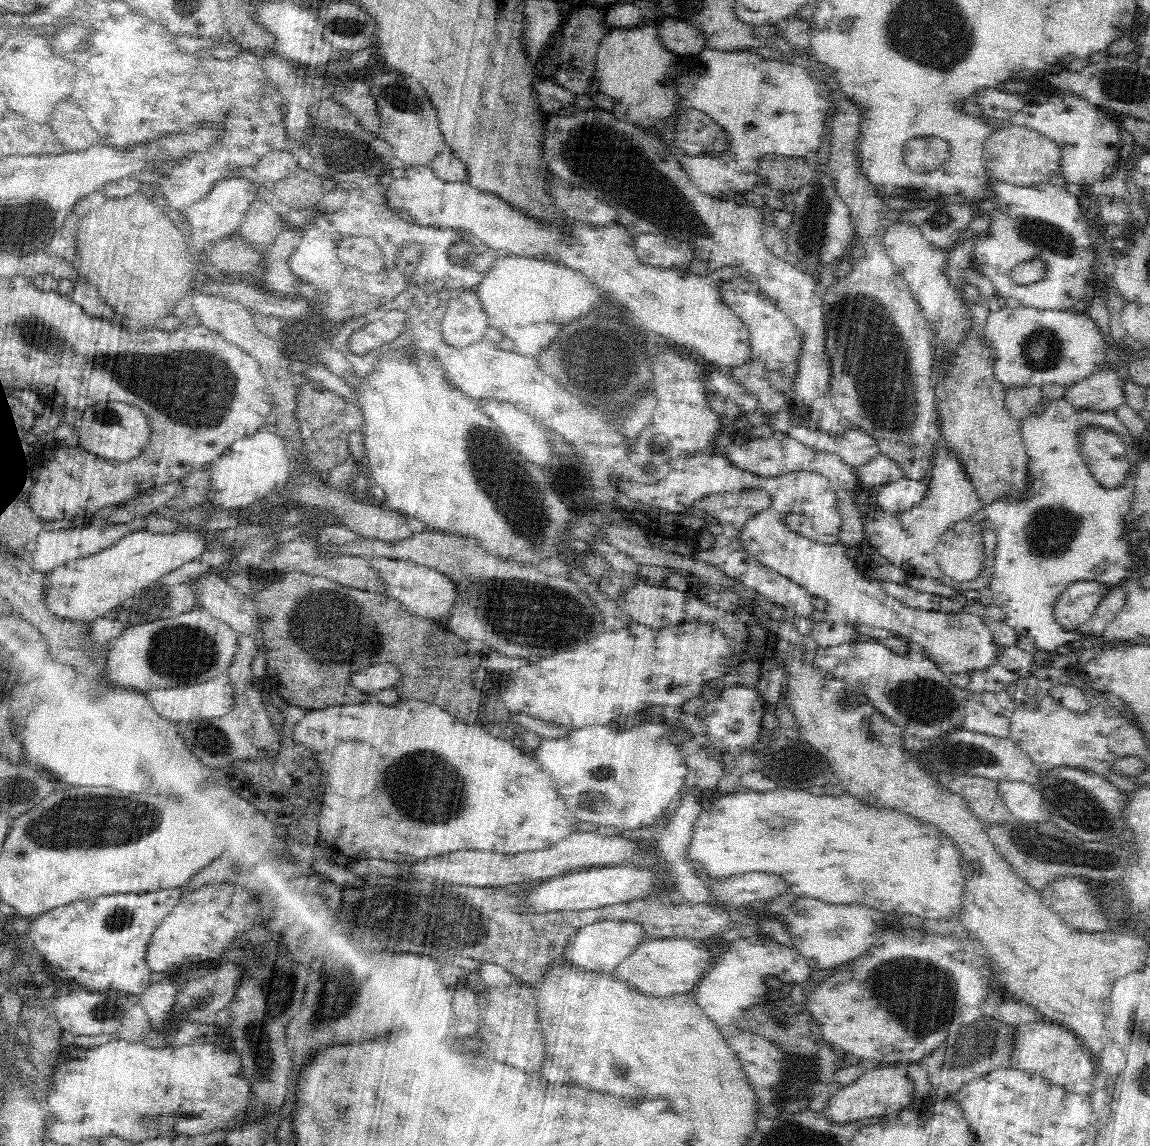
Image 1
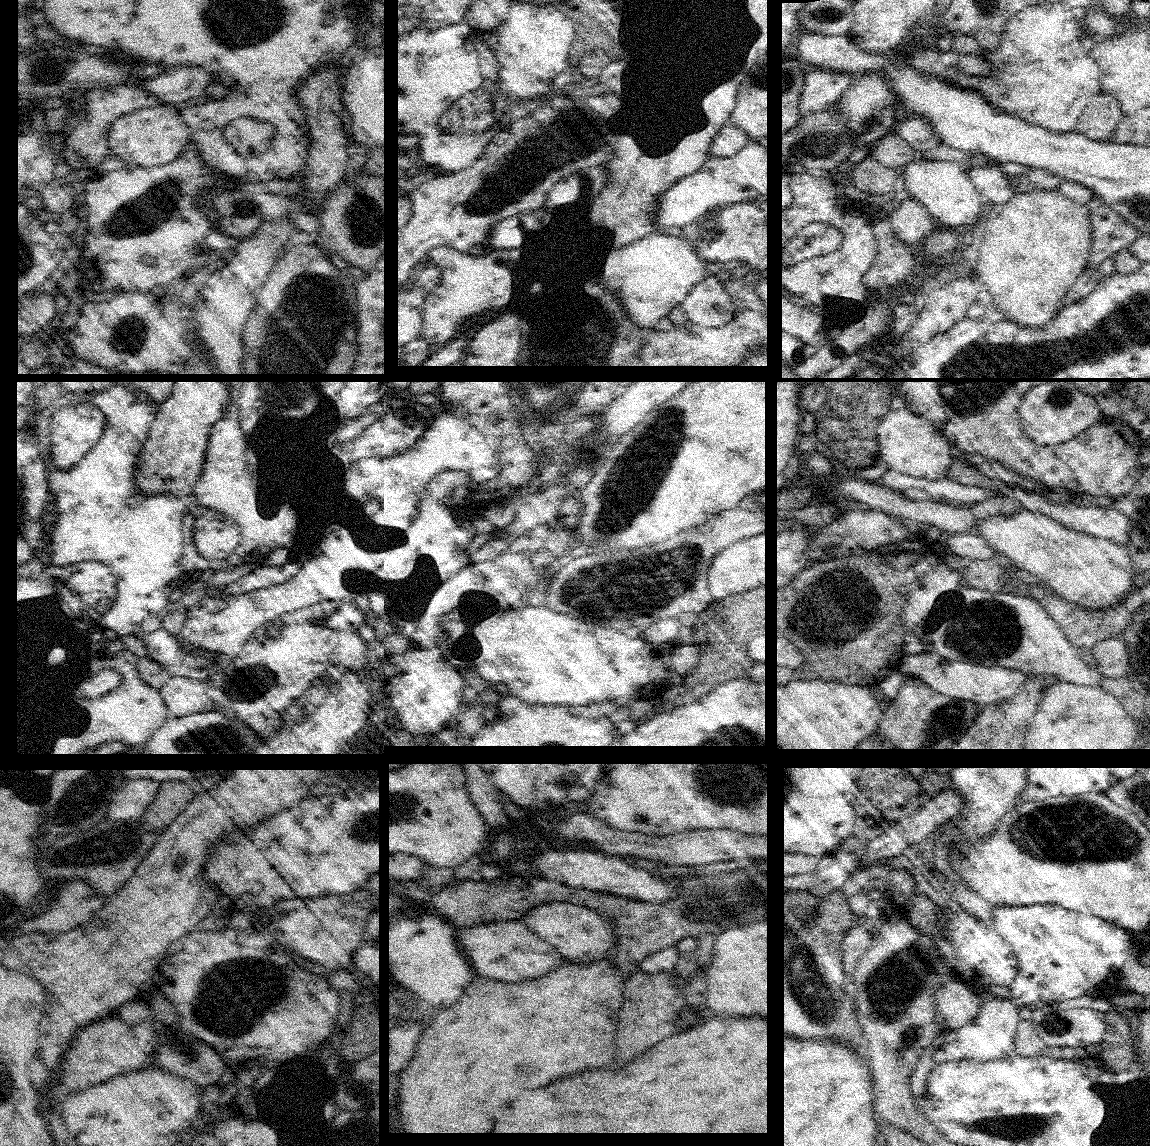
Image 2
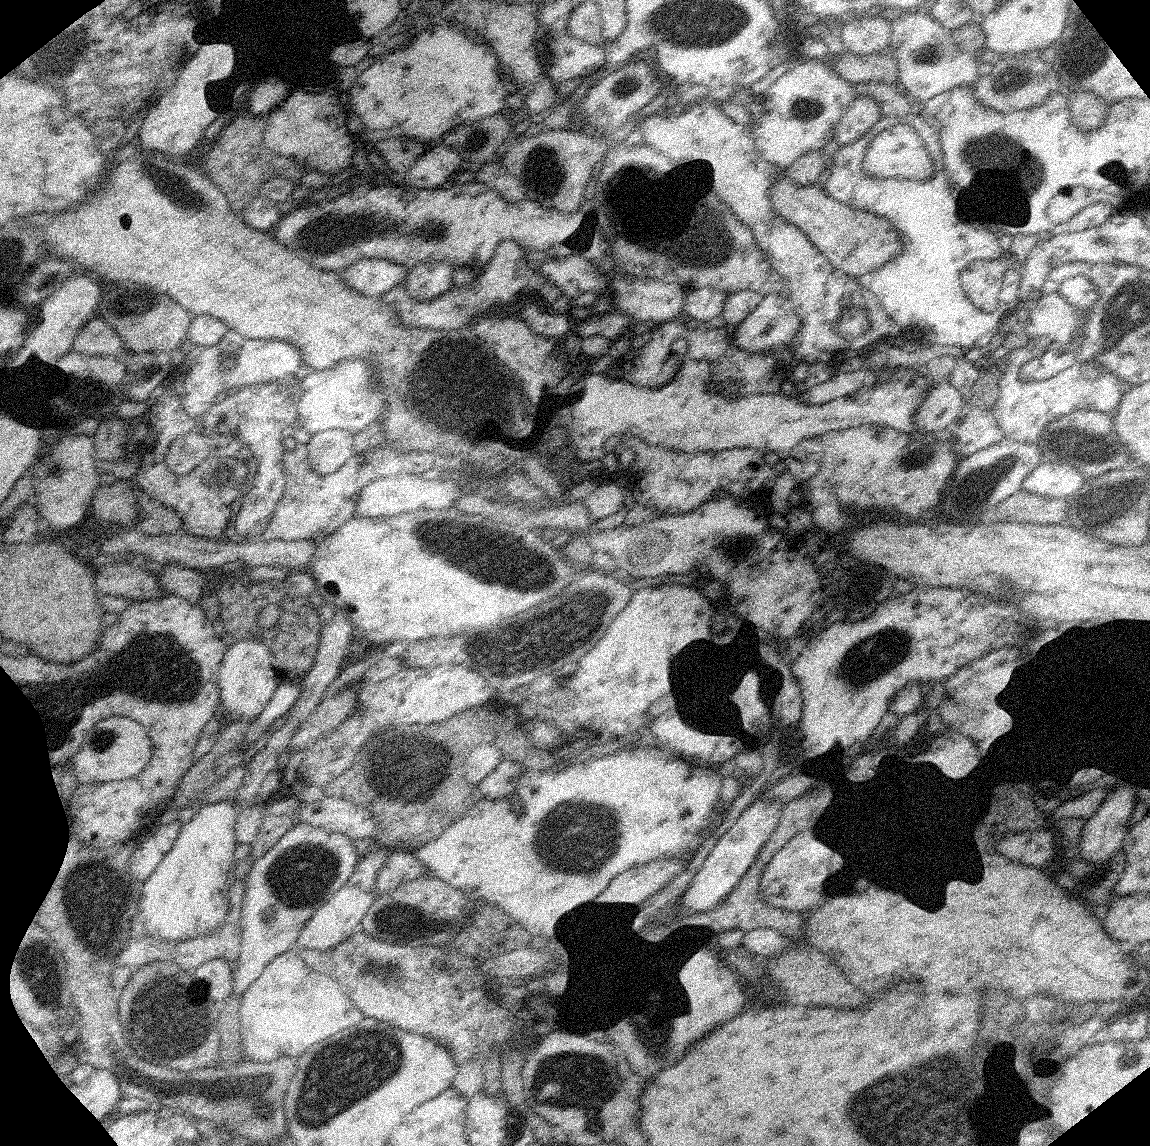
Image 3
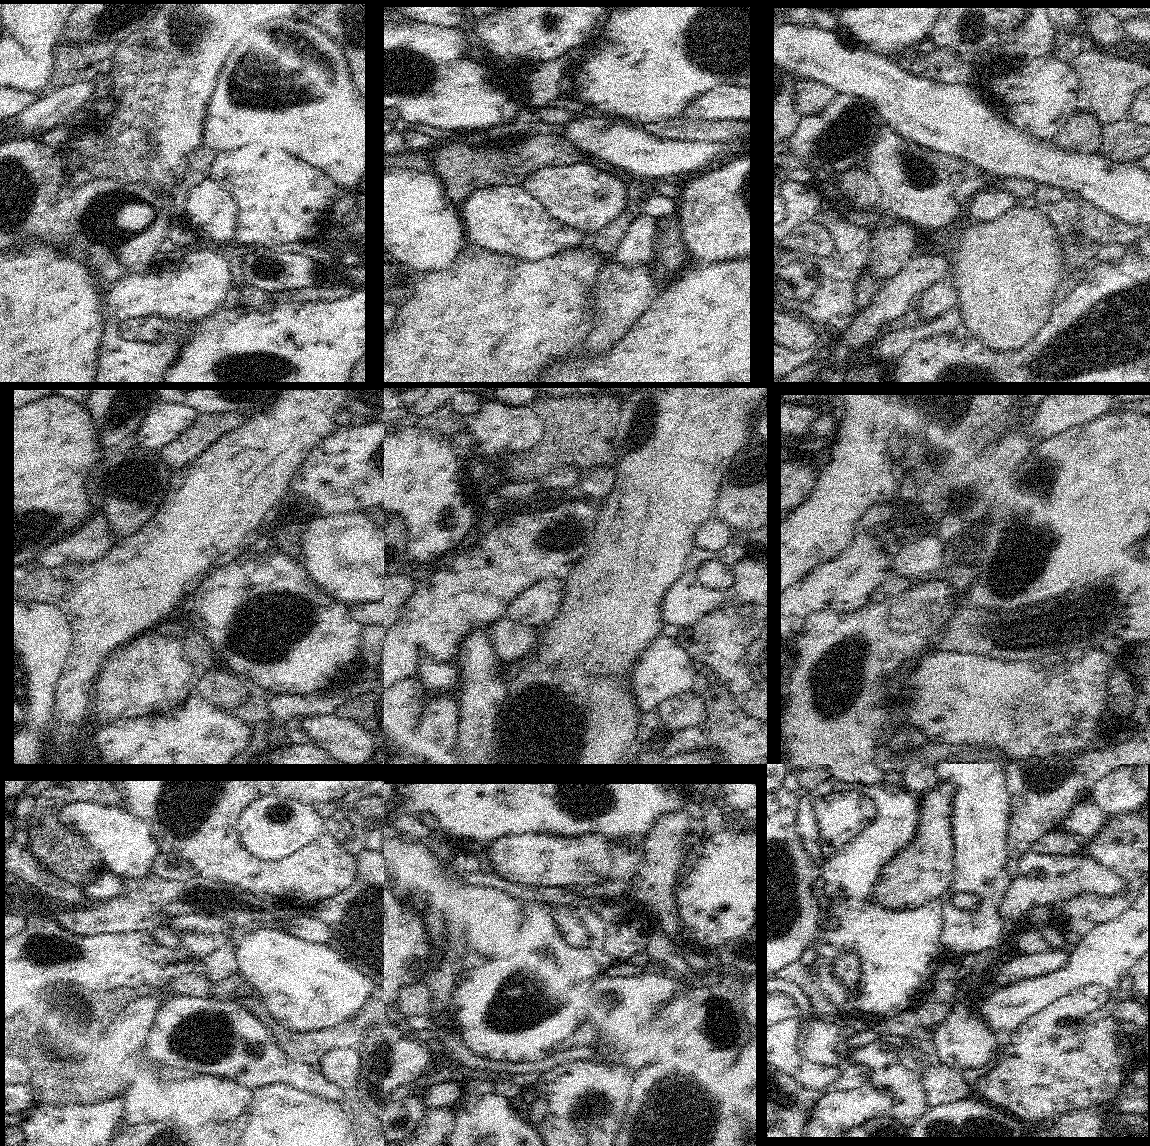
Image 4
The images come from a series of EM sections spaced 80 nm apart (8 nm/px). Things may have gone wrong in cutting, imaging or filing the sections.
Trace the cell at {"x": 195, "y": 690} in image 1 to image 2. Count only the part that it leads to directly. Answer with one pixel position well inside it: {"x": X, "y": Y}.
{"x": 980, "y": 685}

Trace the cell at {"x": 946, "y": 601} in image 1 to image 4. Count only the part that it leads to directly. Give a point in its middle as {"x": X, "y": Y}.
{"x": 1029, "y": 965}

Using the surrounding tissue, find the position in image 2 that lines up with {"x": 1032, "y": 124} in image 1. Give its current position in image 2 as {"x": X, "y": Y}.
{"x": 142, "y": 108}

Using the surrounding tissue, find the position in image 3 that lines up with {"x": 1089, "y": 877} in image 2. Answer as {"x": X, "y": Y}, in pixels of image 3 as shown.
{"x": 364, "y": 1114}

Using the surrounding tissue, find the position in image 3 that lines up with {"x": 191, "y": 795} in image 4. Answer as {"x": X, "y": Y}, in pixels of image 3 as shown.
{"x": 163, "y": 676}

